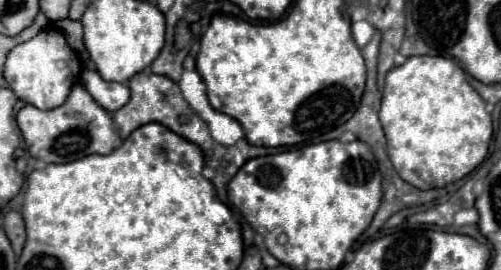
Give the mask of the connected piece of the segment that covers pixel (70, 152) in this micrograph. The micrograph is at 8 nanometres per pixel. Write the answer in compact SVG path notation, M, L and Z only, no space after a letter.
M80 85L72 89L64 105L52 111L40 111L34 105L24 105L16 115L16 123L28 145L28 153L44 163L70 163L92 153L106 155L116 147L118 141L118 131L110 113L104 111Z

